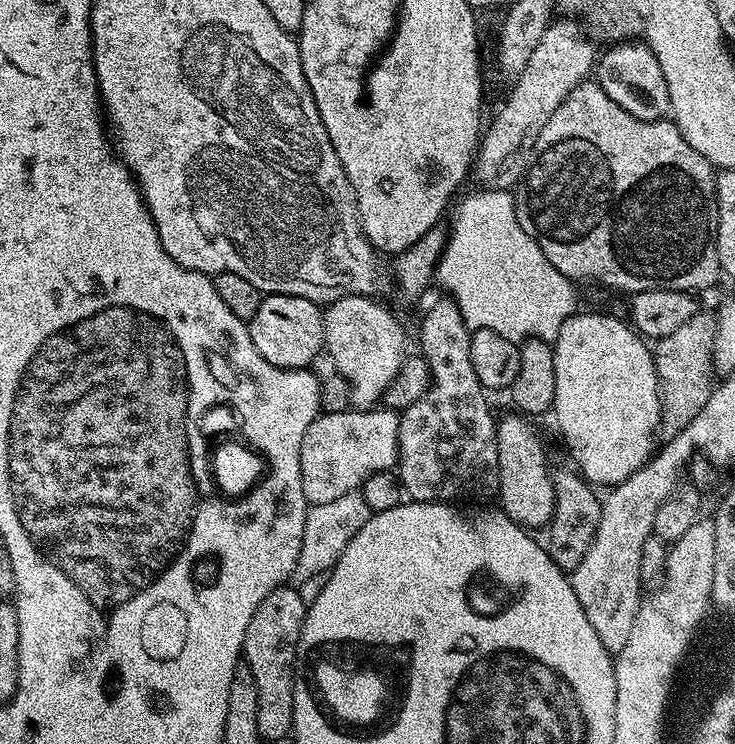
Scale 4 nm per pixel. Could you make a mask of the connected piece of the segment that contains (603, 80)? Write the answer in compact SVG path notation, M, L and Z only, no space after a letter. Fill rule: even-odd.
M616 42L613 48L599 53L594 69L595 83L624 115L638 118L641 124L663 121L670 112L670 90L666 90L666 74L658 66L658 58L643 42Z

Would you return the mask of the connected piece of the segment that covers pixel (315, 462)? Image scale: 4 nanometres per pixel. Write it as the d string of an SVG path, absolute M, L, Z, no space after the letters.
M385 406L371 410L324 412L305 430L300 443L300 485L309 505L355 493L369 476L392 472L400 458L400 412Z

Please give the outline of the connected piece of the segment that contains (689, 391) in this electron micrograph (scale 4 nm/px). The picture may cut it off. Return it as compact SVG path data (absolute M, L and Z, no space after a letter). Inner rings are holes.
M697 311L690 322L678 326L674 334L655 341L652 361L660 383L660 421L658 432L664 440L672 440L696 417L696 412L706 406L714 387L710 371L712 345L716 342L716 317L711 311Z

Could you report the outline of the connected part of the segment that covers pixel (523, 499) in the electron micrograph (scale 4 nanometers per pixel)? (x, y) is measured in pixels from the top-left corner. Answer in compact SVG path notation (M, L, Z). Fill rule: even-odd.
M523 415L499 417L496 420L498 446L498 504L505 514L521 528L547 529L552 523L556 491L552 485L552 472L544 444L536 437L529 421Z

